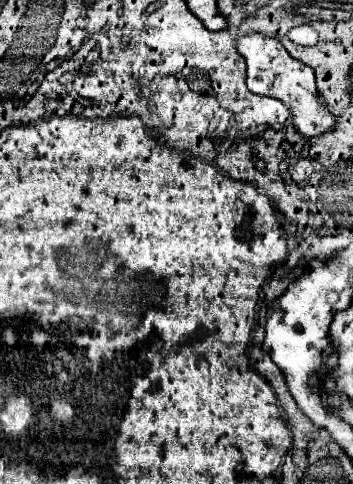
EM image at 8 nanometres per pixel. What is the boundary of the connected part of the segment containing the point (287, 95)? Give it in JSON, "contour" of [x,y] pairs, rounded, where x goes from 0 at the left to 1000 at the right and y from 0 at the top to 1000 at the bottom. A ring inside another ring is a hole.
{"contour":[[[714,66],[714,70],[697,70],[669,83],[669,103],[697,124],[697,136],[703,136],[703,149],[697,149],[703,186],[720,194],[737,194],[737,198],[765,198],[765,202],[799,207],[827,227],[833,260],[850,277],[901,281],[901,277],[924,273],[935,260],[946,260],[952,244],[895,202],[890,149],[867,132],[833,124],[782,79],[759,79],[731,66]]]}

